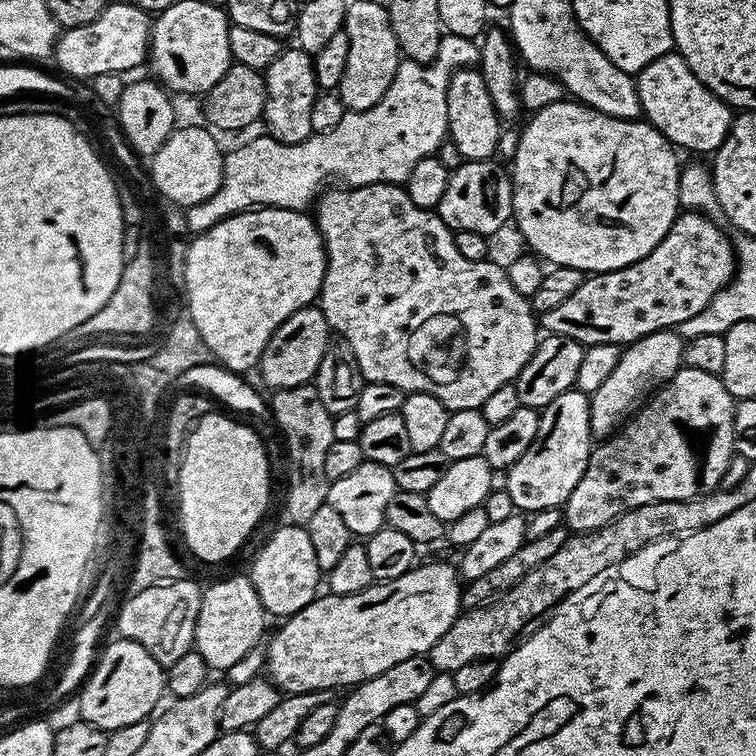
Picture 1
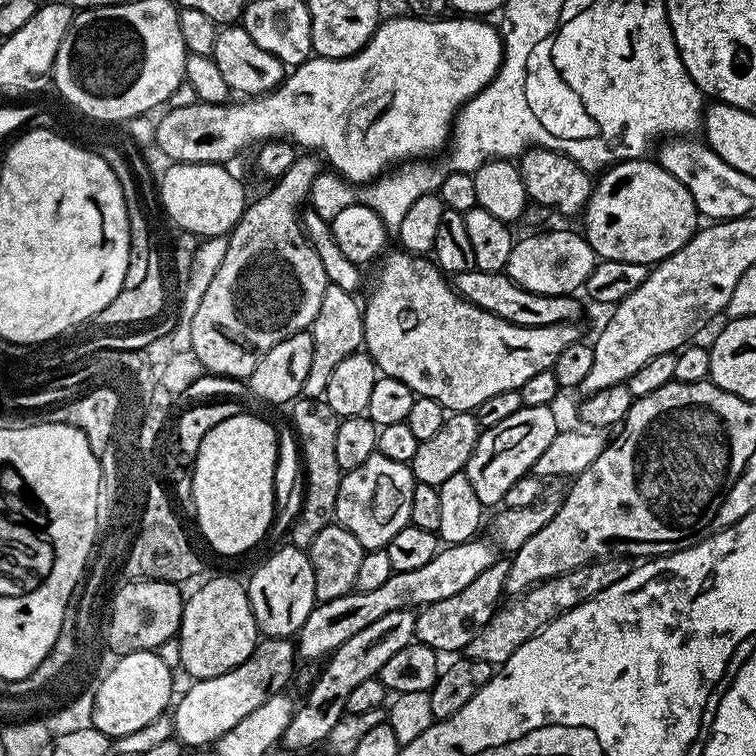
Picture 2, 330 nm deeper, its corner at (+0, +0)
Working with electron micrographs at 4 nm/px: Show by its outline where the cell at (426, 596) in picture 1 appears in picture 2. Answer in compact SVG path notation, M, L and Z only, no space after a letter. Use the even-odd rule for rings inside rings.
M264 638L252 651L252 656L246 658L234 670L226 674L218 674L218 678L206 678L189 683L184 697L174 704L174 736L181 745L200 748L203 744L215 745L226 730L234 730L250 710L258 710L271 696L283 693L292 676L292 671L298 665L298 648L288 638Z

